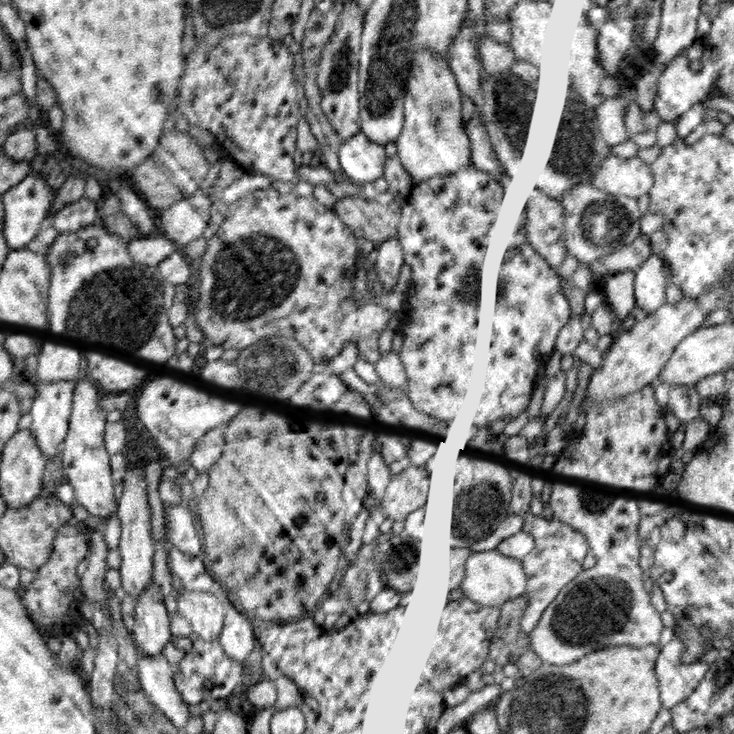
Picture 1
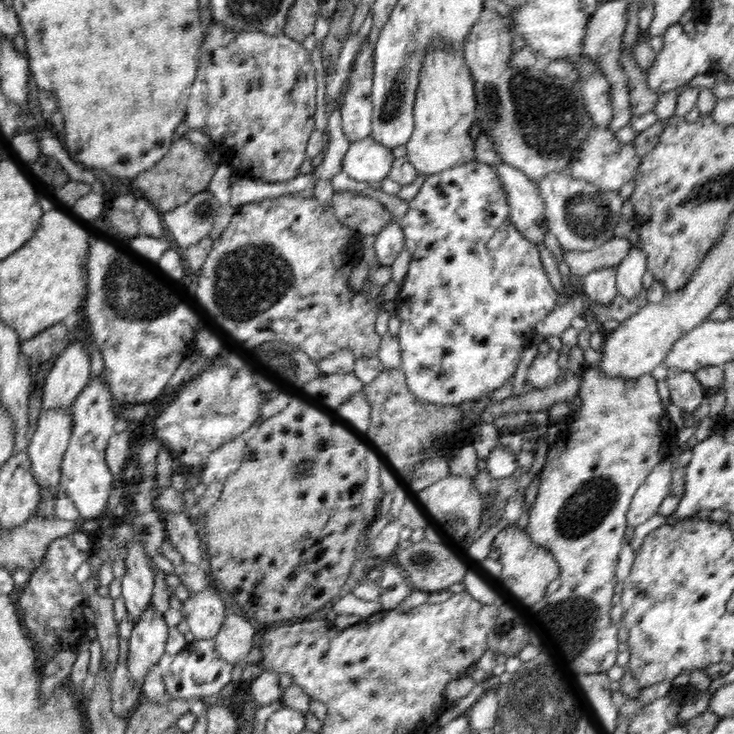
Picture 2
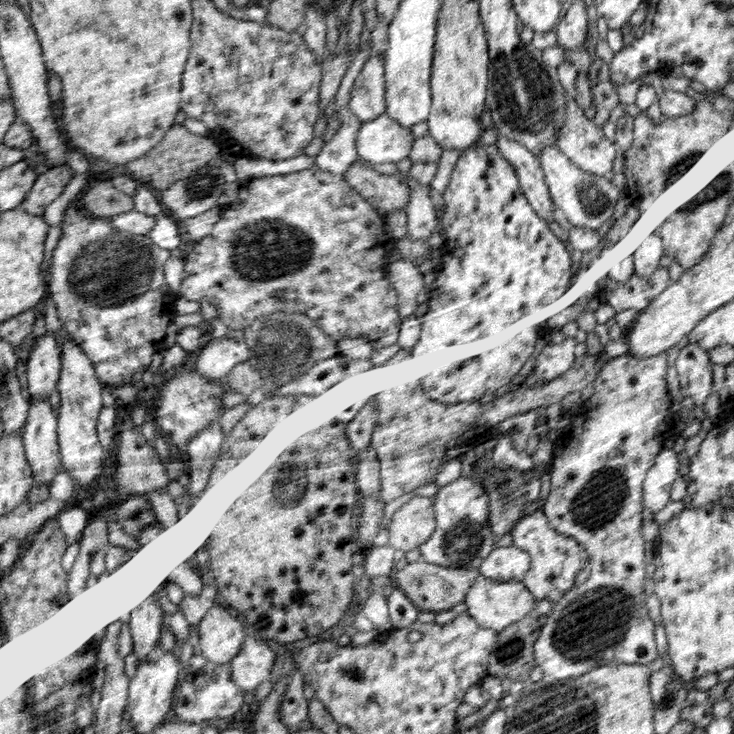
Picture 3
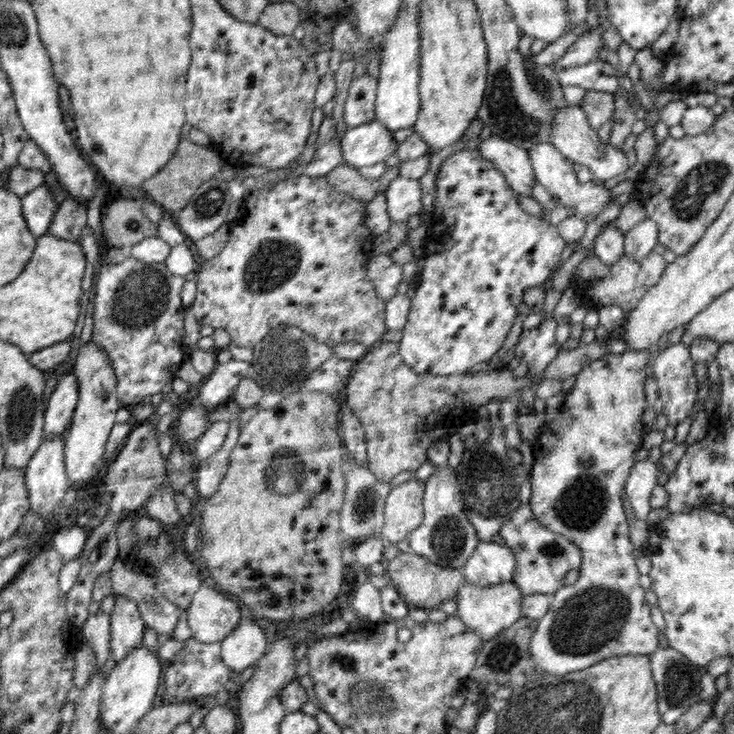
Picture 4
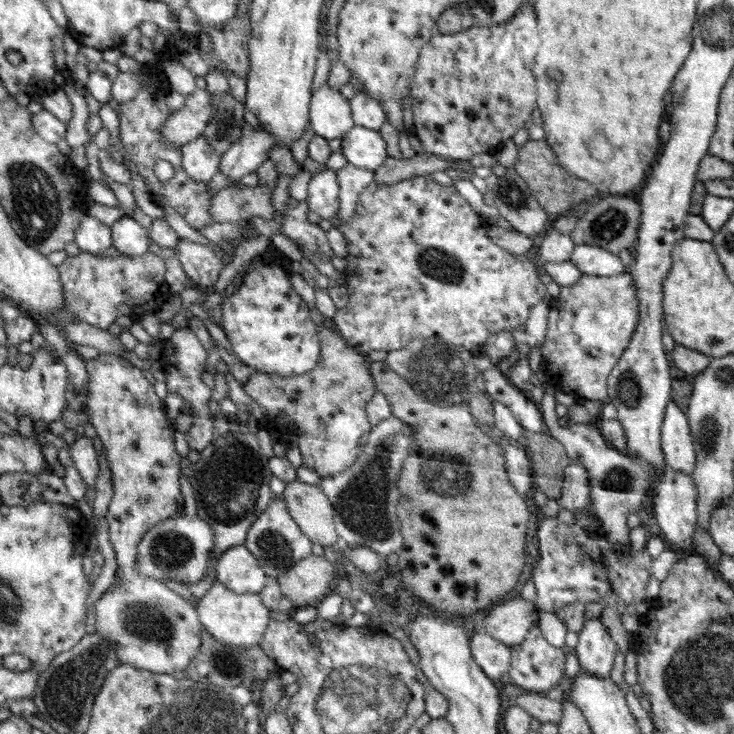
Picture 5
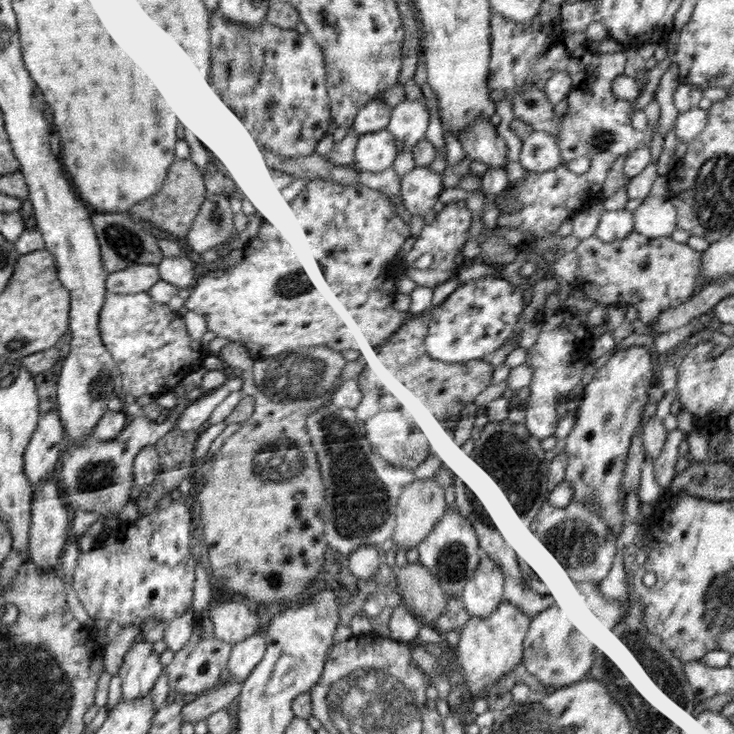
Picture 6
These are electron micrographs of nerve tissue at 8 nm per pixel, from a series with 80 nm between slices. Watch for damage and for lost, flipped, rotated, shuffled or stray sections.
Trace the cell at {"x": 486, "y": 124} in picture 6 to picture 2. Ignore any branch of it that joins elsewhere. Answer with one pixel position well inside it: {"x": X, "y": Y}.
{"x": 528, "y": 213}

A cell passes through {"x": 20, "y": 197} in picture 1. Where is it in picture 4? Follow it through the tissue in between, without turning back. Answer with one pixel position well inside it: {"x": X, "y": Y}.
{"x": 39, "y": 207}

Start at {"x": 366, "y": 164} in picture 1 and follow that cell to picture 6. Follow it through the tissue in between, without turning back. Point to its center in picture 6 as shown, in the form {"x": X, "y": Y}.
{"x": 375, "y": 152}

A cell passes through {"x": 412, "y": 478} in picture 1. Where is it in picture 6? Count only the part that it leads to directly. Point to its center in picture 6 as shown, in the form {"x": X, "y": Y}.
{"x": 425, "y": 504}

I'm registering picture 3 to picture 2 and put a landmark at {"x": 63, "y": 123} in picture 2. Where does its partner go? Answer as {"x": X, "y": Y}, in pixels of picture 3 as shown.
{"x": 65, "y": 104}

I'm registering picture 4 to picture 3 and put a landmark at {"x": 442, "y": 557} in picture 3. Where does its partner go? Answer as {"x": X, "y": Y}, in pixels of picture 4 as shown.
{"x": 428, "y": 549}

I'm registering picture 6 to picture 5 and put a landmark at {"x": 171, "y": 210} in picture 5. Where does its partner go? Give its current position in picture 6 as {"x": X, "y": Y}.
{"x": 577, "y": 204}

